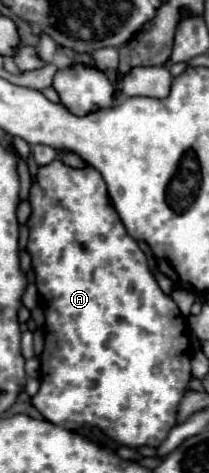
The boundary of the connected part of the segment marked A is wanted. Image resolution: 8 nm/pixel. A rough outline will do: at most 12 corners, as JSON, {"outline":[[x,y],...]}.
{"outline":[[61,160],[31,186],[33,406],[157,448],[187,318]]}

